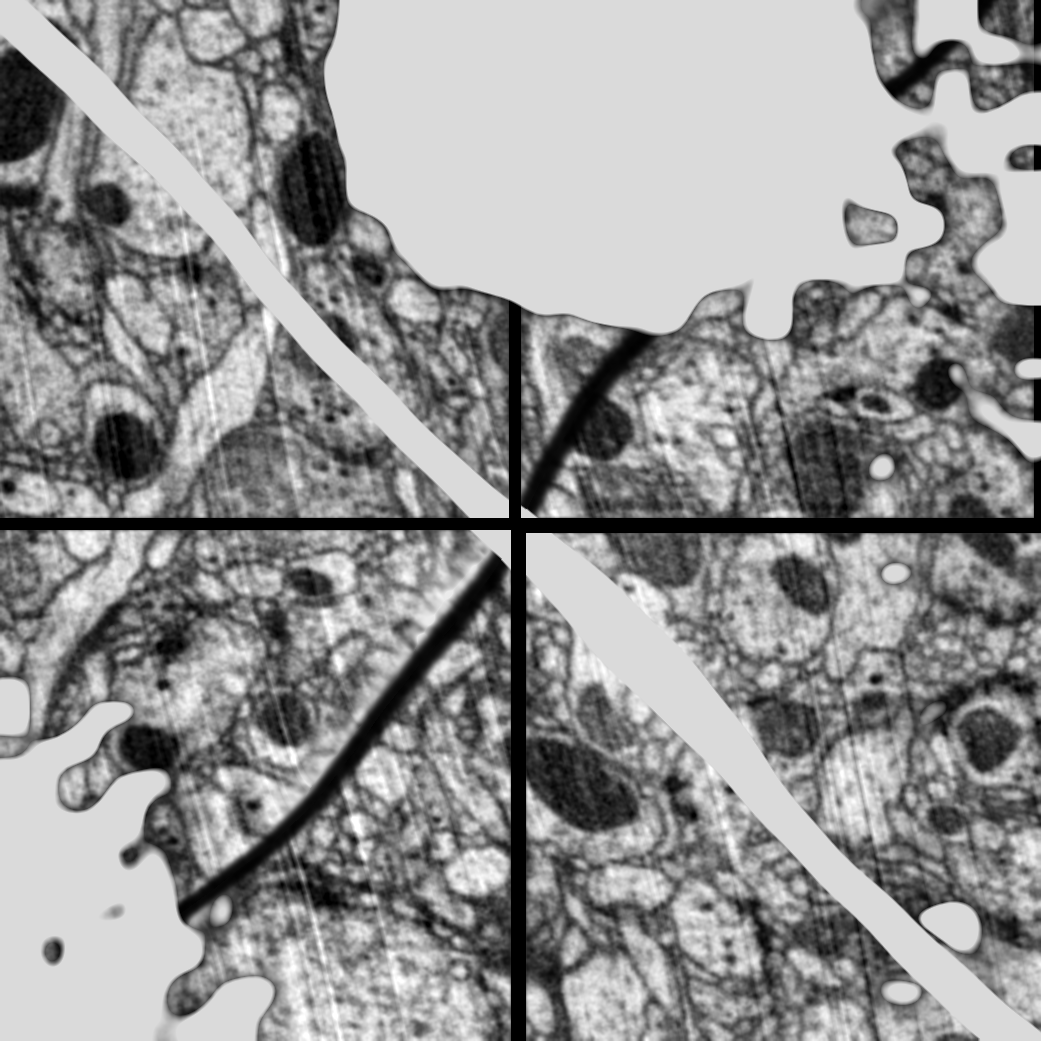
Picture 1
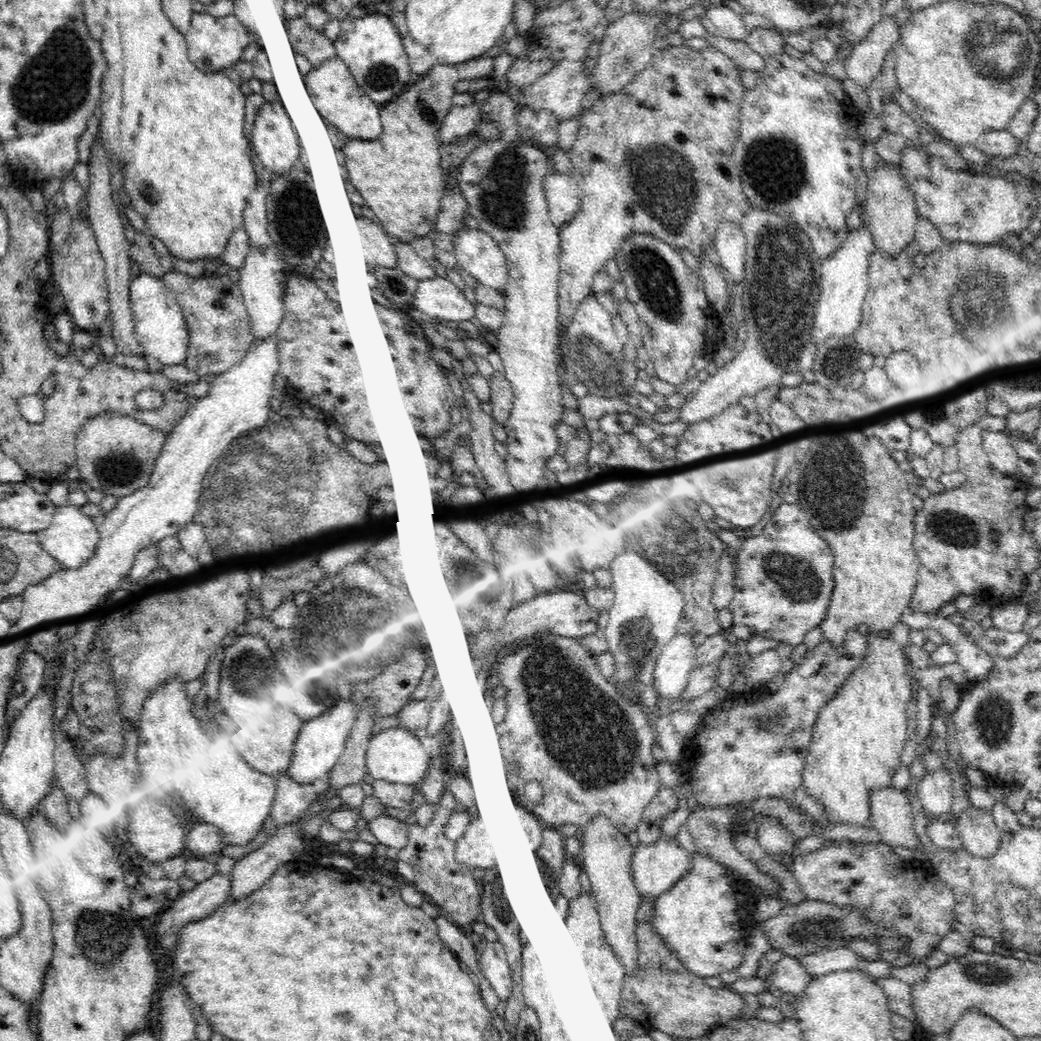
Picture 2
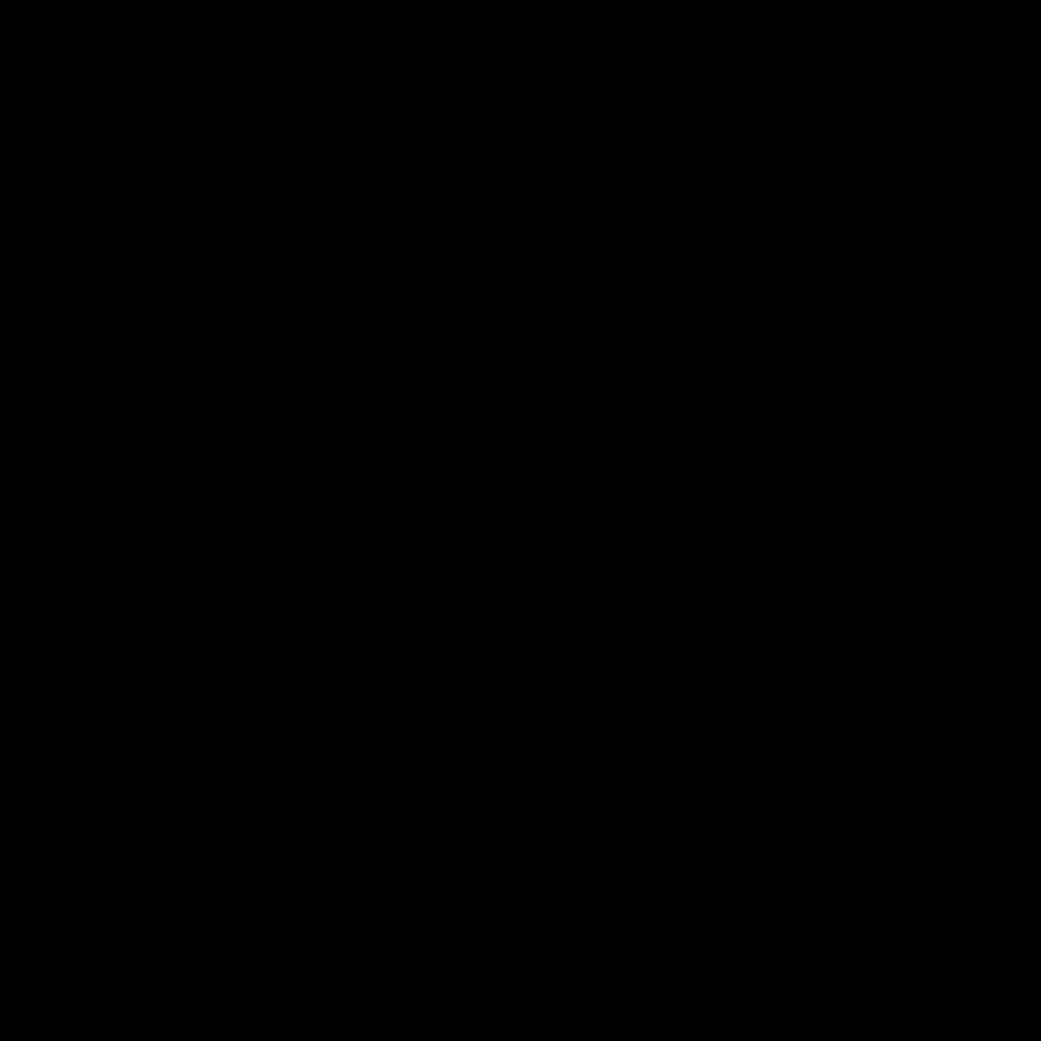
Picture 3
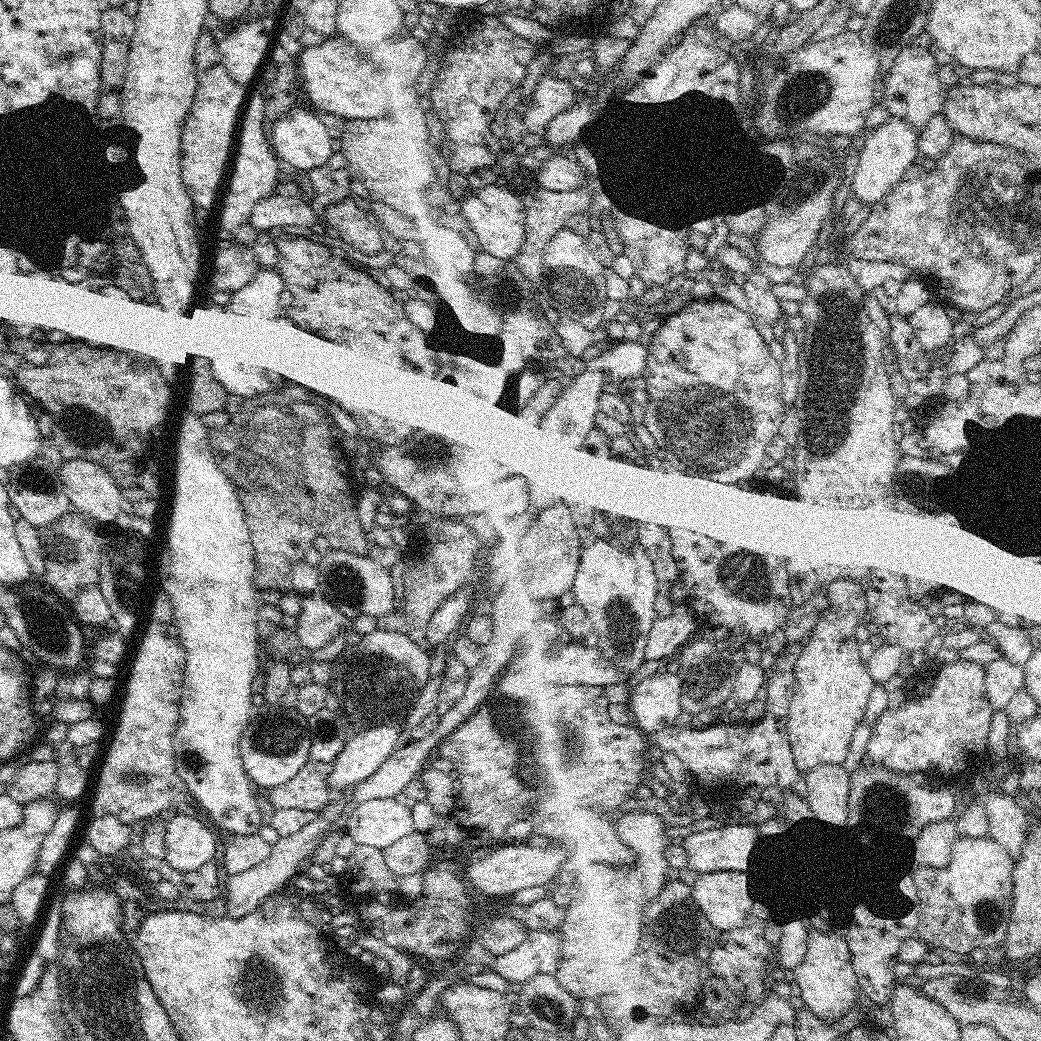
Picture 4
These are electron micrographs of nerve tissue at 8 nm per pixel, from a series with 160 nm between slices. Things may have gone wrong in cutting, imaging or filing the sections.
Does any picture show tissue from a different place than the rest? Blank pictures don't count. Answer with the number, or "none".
none

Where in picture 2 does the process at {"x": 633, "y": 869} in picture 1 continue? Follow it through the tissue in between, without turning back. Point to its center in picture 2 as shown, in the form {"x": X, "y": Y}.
{"x": 657, "y": 869}

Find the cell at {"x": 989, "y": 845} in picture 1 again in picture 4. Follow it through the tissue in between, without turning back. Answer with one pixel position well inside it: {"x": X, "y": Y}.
{"x": 934, "y": 846}

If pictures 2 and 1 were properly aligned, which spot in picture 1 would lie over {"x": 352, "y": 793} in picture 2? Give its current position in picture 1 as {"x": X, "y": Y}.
{"x": 336, "y": 813}

